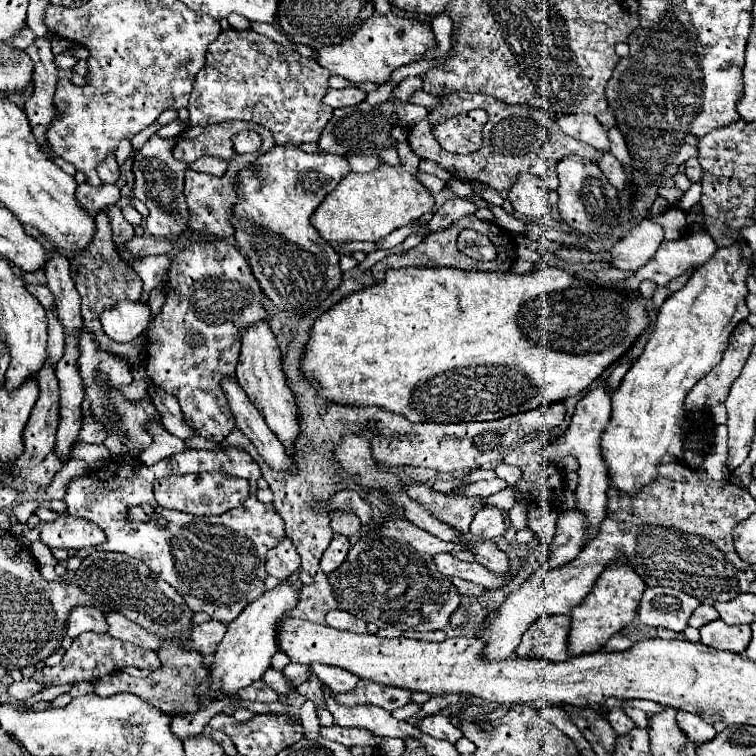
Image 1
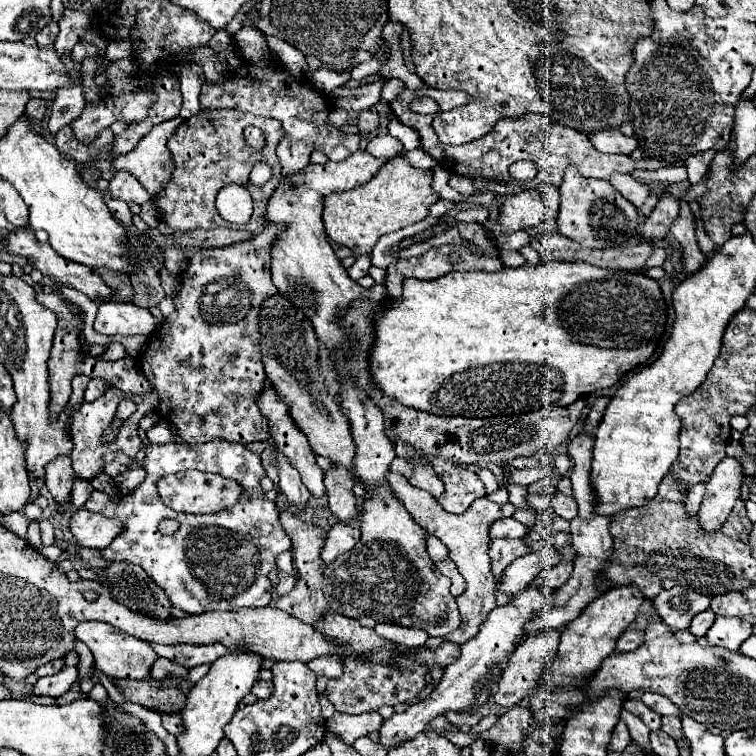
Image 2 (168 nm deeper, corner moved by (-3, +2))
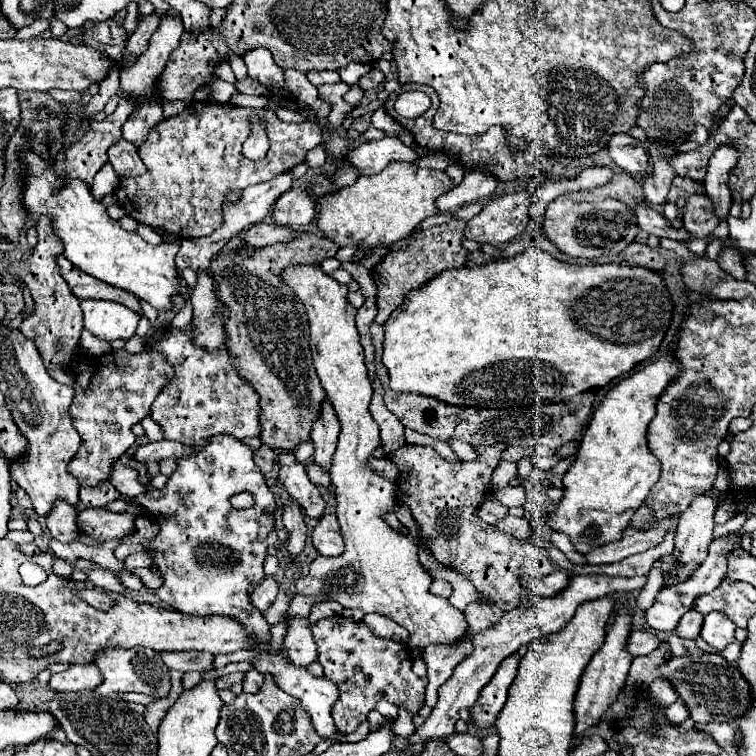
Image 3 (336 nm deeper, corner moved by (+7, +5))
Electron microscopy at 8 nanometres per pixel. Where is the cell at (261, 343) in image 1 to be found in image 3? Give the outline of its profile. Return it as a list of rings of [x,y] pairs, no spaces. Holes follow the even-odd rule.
[[[277,450],[277,458],[281,462],[279,482],[285,486],[287,494],[301,506],[305,516],[319,520],[323,516],[325,502],[323,502],[317,486],[309,480],[309,476],[305,472],[305,464],[297,462],[297,458],[291,452]]]

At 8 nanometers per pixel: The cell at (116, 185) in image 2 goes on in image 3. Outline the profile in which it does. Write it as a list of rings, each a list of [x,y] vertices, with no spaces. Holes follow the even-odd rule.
[[[119,138],[109,150],[107,150],[107,156],[109,156],[109,162],[113,164],[115,172],[119,176],[125,176],[125,174],[133,174],[133,176],[141,176],[147,172],[145,164],[141,162],[139,154],[137,154],[137,148],[133,148],[131,142],[127,142],[125,138]]]

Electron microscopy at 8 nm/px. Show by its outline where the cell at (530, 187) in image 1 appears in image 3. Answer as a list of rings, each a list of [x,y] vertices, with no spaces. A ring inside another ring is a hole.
[[[515,192],[491,200],[465,226],[465,238],[479,244],[503,244],[519,236],[529,224],[529,192]]]

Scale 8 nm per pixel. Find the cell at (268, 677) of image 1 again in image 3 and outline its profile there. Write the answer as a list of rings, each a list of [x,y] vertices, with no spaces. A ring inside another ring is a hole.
[[[237,672],[237,674],[221,676],[219,680],[215,680],[215,686],[217,686],[219,690],[227,690],[227,688],[231,688],[235,682],[241,682],[241,680],[243,680],[243,674],[241,674],[241,672]]]

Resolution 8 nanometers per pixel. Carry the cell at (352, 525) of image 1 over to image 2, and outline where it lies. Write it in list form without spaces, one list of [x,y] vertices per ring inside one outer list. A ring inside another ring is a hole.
[[[335,465],[333,471],[325,475],[325,489],[333,517],[341,523],[351,523],[359,515],[359,507],[353,495],[353,481],[347,475],[347,469]]]

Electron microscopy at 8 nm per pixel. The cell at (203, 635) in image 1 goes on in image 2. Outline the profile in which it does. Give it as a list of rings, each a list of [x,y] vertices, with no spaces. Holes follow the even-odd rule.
[[[149,641],[149,645],[153,647],[153,651],[159,657],[167,657],[177,665],[183,665],[187,669],[197,667],[201,663],[213,663],[217,657],[221,657],[227,647],[223,647],[221,643],[209,643],[209,645],[183,645],[183,643],[175,643],[175,645],[155,645]]]

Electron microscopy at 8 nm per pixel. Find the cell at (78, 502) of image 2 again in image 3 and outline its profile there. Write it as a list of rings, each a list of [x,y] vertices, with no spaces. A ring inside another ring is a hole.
[[[103,482],[101,486],[95,486],[95,488],[79,490],[81,508],[99,508],[99,506],[105,506],[105,504],[117,500],[117,498],[121,498],[121,494],[115,490],[113,484],[107,484],[107,482]]]

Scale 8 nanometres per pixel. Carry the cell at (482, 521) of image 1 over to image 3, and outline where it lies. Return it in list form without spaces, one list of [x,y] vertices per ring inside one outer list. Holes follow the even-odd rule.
[[[507,516],[505,520],[497,522],[495,528],[511,534],[513,538],[519,538],[519,540],[527,540],[529,534],[531,534],[531,524],[527,522],[527,518],[515,518],[515,516]]]

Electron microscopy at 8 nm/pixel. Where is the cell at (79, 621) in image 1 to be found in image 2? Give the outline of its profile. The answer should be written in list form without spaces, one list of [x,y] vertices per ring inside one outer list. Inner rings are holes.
[[[81,621],[75,629],[75,637],[81,639],[91,649],[95,657],[95,667],[113,679],[121,679],[121,677],[147,679],[149,667],[157,659],[157,653],[143,639],[131,637],[129,633],[123,633],[103,621]]]

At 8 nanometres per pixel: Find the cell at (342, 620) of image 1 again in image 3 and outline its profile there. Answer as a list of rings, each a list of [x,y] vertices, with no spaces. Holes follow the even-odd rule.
[[[345,616],[321,618],[311,626],[311,630],[317,644],[317,660],[321,662],[325,676],[339,686],[339,700],[337,706],[333,706],[333,718],[335,726],[343,734],[355,732],[357,726],[367,720],[367,714],[379,700],[387,700],[395,706],[405,706],[411,716],[417,716],[423,706],[427,680],[413,674],[409,646],[389,638],[379,638],[363,620],[355,622]]]

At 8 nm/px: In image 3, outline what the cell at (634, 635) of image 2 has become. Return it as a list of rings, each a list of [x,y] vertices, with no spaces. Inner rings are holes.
[[[633,630],[627,642],[629,654],[631,656],[641,656],[641,654],[651,654],[655,648],[659,648],[661,640],[655,632],[649,630]]]

